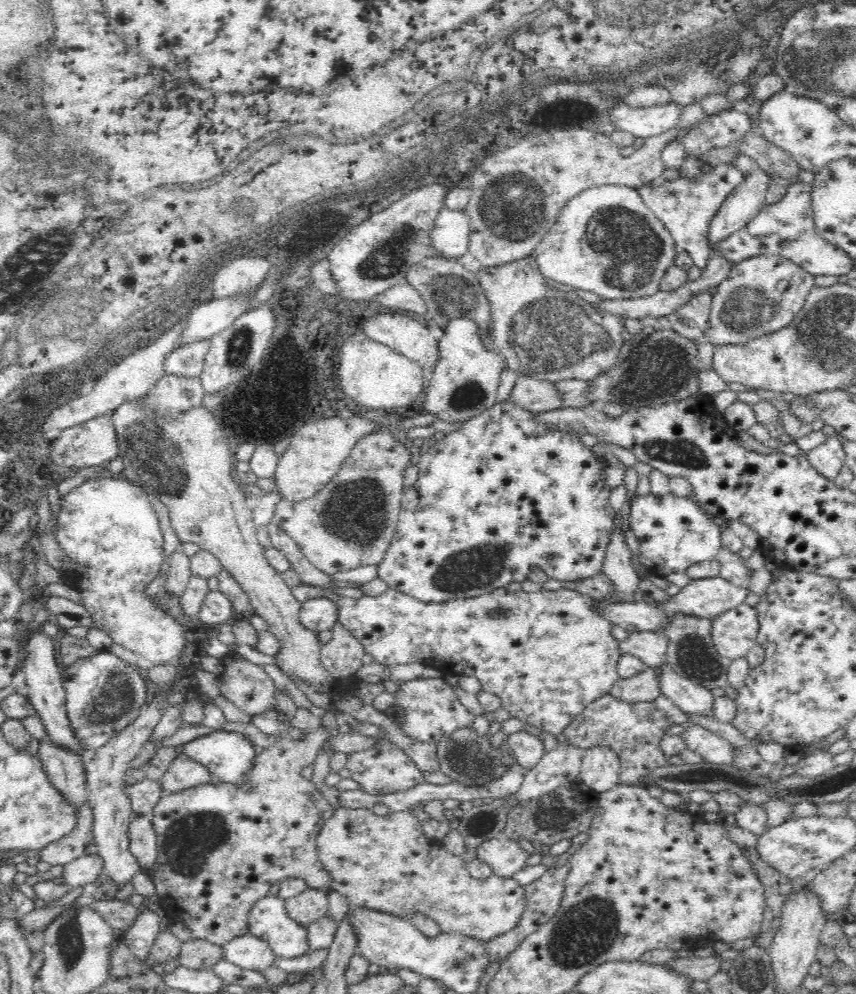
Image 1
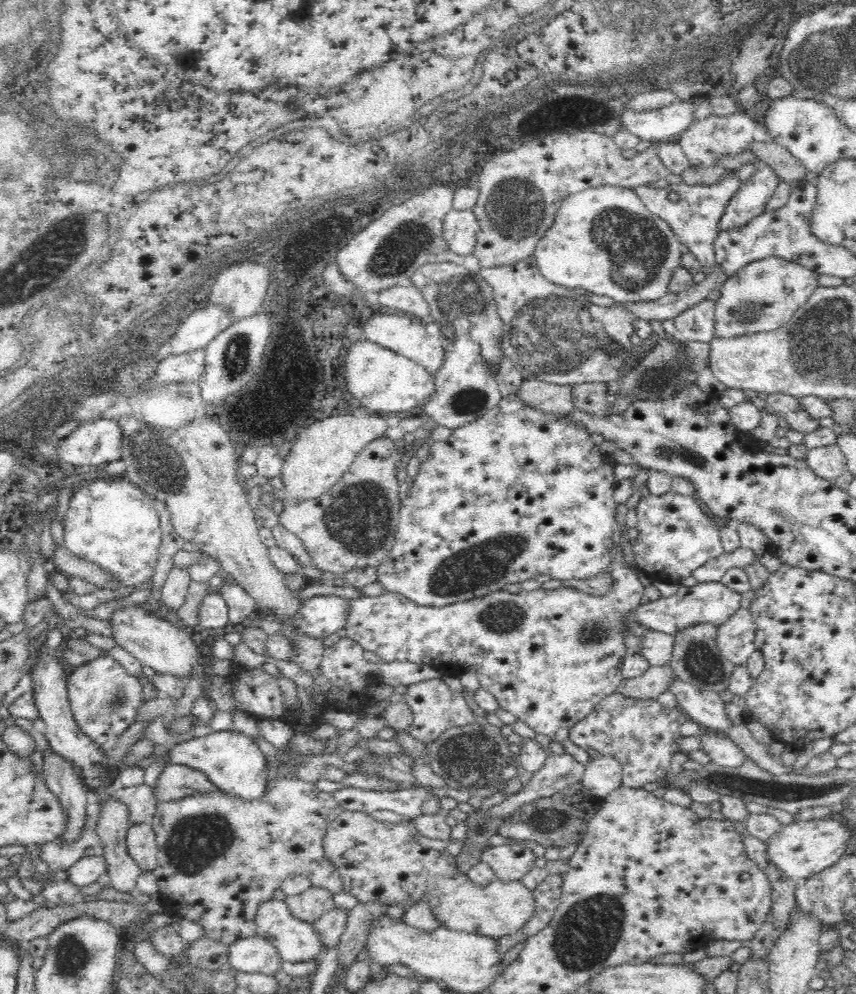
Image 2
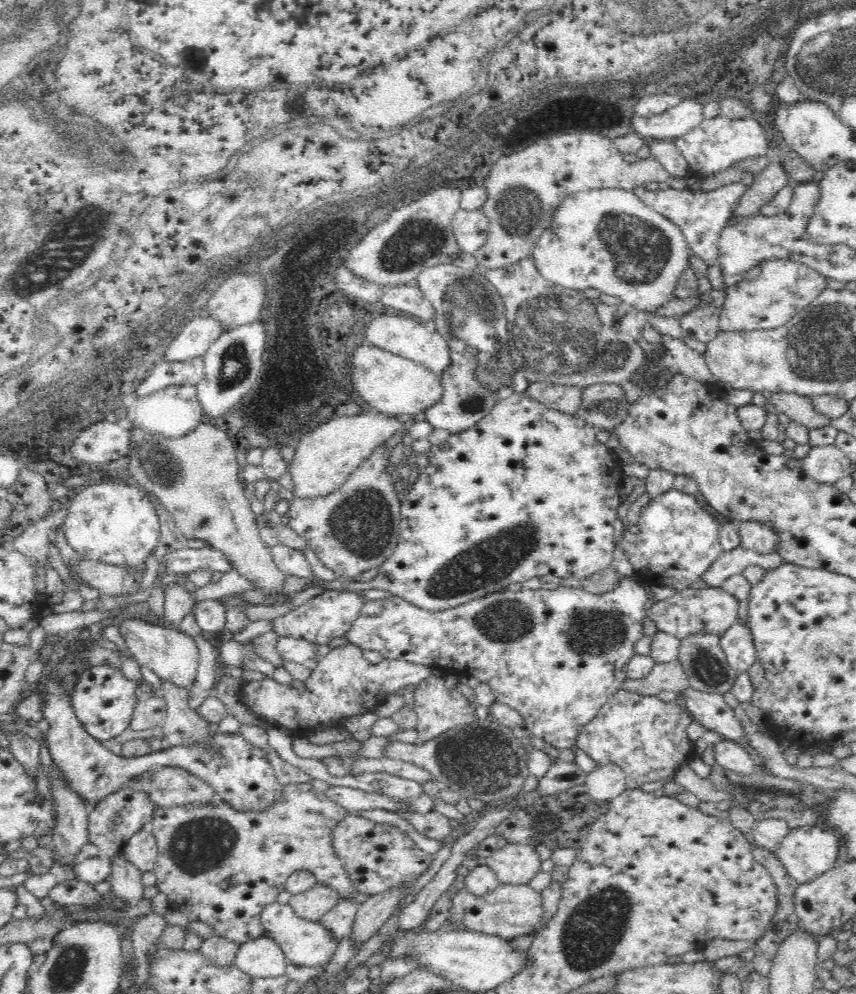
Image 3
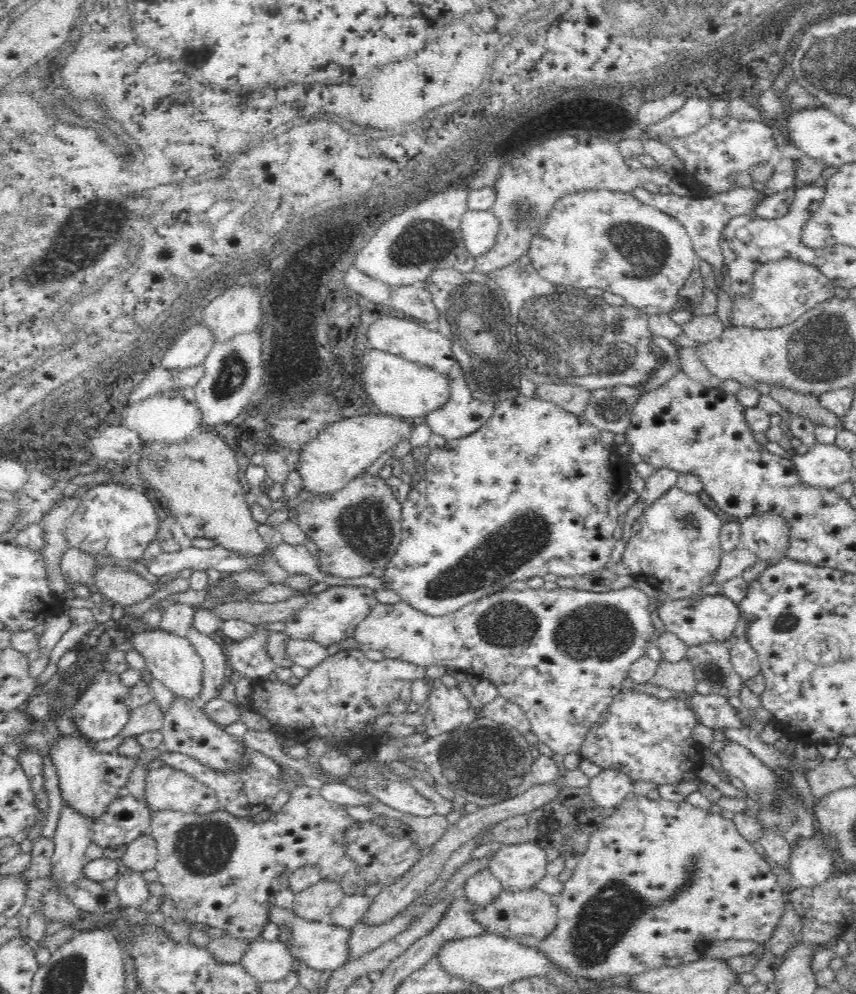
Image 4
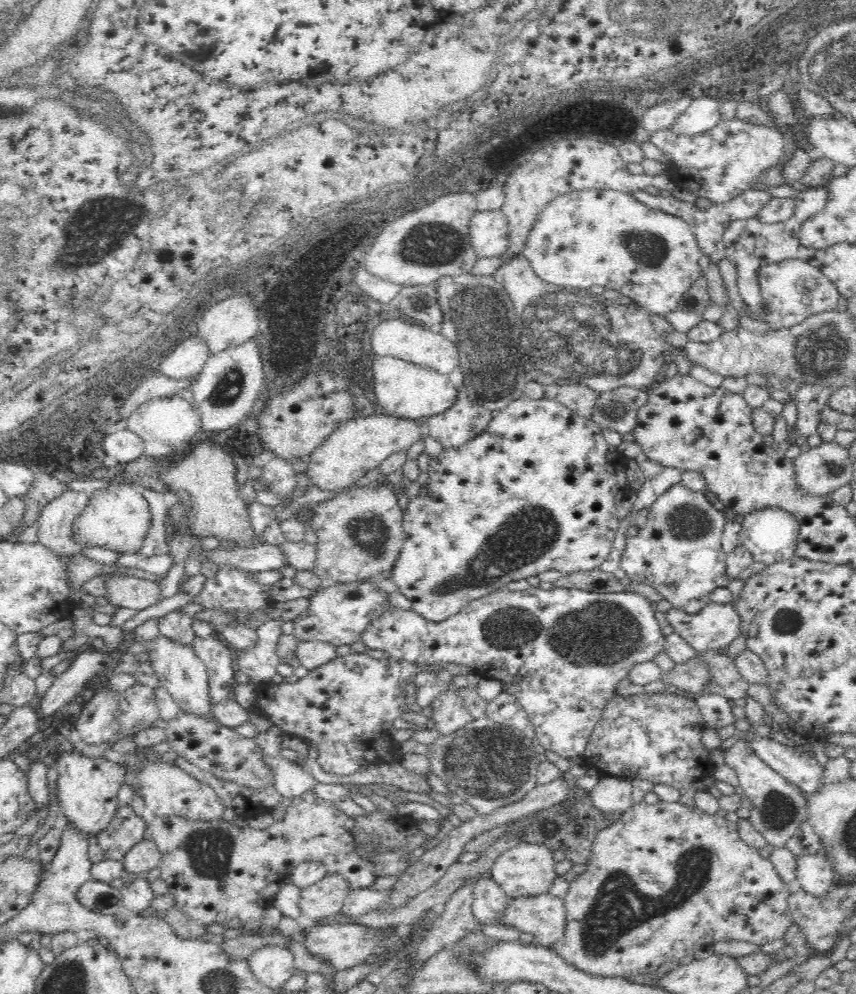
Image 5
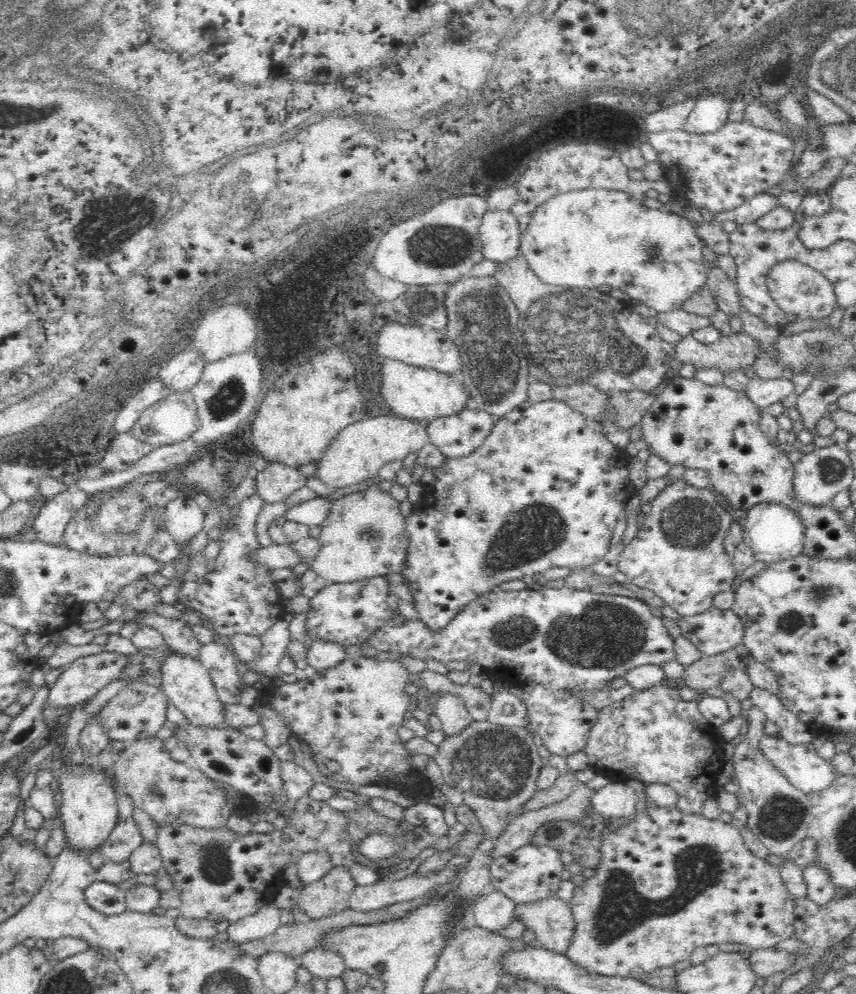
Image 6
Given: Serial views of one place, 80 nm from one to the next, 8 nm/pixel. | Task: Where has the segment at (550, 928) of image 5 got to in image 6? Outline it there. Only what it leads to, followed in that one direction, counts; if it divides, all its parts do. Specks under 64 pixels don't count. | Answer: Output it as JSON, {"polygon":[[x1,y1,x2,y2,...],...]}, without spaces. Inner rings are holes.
{"polygon":[[555,895,532,904,516,904,514,917,536,934,539,946,560,955,568,953,576,928,569,903]]}

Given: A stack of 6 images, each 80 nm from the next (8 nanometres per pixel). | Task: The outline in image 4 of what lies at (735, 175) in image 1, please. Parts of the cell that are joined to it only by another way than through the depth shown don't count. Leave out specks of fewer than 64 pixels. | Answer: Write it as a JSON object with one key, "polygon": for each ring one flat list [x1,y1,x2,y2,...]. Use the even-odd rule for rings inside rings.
{"polygon":[[752,186,735,187,729,192,721,193,719,196,706,198,688,195,677,196,676,194,672,194,672,192,669,194,652,194,652,192,645,190,643,187,635,189,633,194,638,201,656,208,658,211,664,212,672,218,676,218,684,226,684,229,688,232,692,240,698,260,704,260,714,268,715,274,718,277,718,288,723,283,722,268,725,266,725,257,720,245,724,228,730,220,738,216,752,215,755,209,761,204,761,201,765,199,763,192,755,190]]}

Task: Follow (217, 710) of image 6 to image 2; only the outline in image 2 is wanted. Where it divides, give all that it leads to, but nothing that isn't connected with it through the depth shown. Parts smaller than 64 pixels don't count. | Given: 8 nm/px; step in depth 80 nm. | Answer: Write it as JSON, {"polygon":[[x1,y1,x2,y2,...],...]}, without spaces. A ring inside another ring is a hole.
{"polygon":[[126,604,110,618,116,644,158,674,168,674,182,679,193,676,202,659,202,652,196,649,196,636,189,635,186,629,176,627,165,619,154,617,150,614,150,608,146,610,139,606,140,604]]}

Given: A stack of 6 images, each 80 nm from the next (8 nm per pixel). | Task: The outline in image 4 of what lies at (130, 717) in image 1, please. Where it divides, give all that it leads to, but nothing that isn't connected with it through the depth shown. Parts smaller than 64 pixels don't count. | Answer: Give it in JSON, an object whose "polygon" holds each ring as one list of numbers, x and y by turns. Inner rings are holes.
{"polygon":[[103,670,95,674,95,679,88,686,87,690,78,699,72,714,78,731,82,737,88,741,95,742,100,740,112,739,119,736,122,728,130,720,130,688,122,685,118,673,112,673,110,670]]}

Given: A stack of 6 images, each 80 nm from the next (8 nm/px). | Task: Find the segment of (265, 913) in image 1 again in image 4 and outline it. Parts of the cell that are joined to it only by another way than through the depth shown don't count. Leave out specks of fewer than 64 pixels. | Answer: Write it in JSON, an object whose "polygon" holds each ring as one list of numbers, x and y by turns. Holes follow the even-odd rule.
{"polygon":[[273,905,268,912,267,922,274,922,278,927,285,925,291,930,292,939,286,942,286,947,291,951,293,960,300,960,306,967,323,972,338,970,348,963,350,936,353,929,340,927,338,925,323,924,320,921,308,921,295,915,290,908,280,908]]}

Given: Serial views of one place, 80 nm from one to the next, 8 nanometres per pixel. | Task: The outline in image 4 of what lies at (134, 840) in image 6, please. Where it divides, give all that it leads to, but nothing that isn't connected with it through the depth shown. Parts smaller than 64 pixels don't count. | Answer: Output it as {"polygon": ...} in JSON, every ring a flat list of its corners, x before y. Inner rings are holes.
{"polygon":[[131,794,116,798,108,813,92,823,92,842,103,848,104,857,120,860,130,842,149,832,152,817,147,804]]}

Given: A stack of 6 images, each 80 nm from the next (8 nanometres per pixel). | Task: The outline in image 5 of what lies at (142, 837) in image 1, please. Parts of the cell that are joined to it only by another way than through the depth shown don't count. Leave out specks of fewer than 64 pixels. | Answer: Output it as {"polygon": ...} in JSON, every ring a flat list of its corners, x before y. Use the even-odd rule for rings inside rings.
{"polygon":[[147,835,134,844,122,859,126,872,140,875,158,867,161,856,155,840]]}

